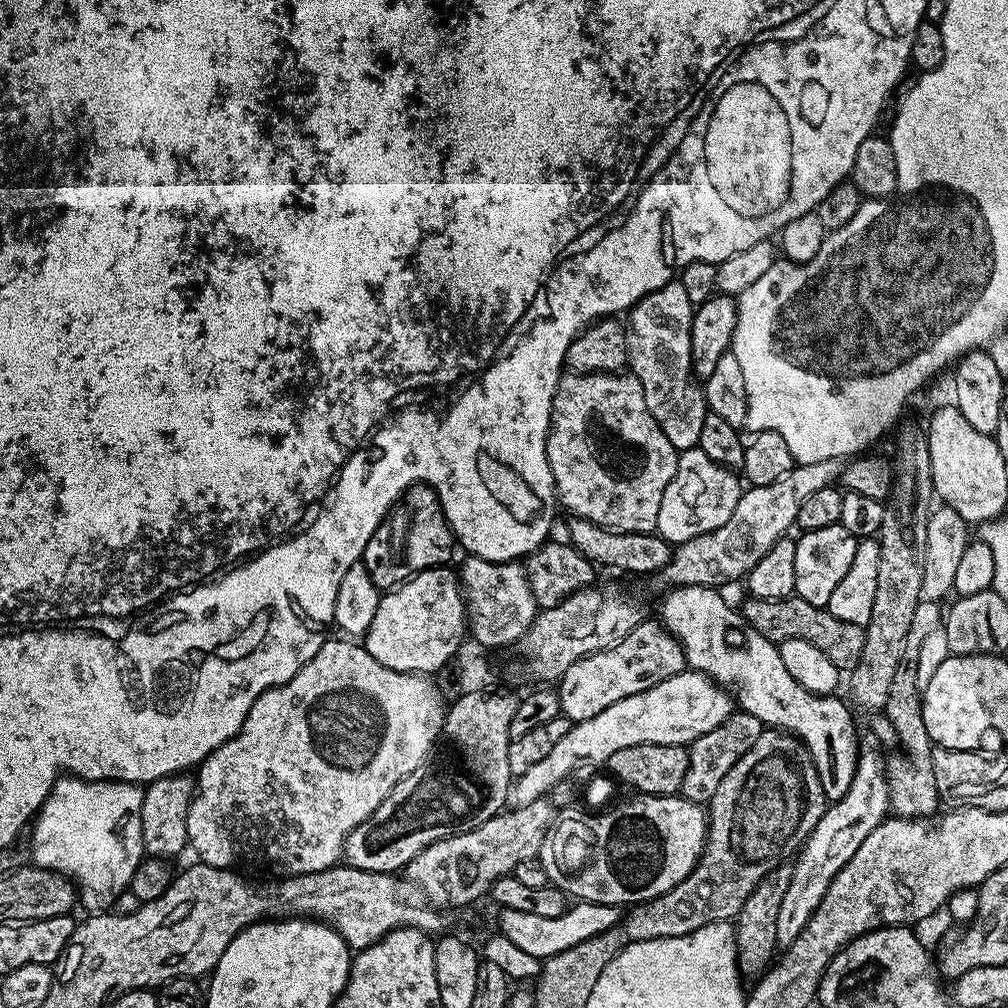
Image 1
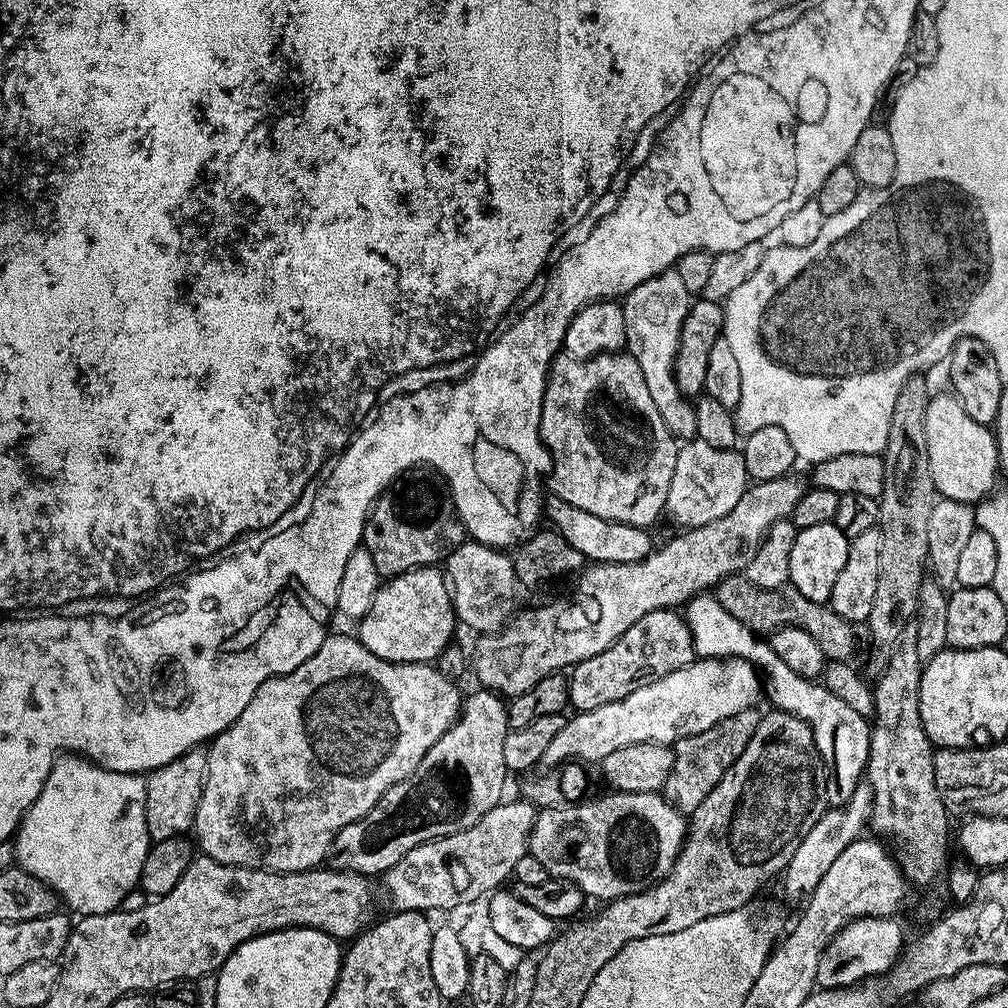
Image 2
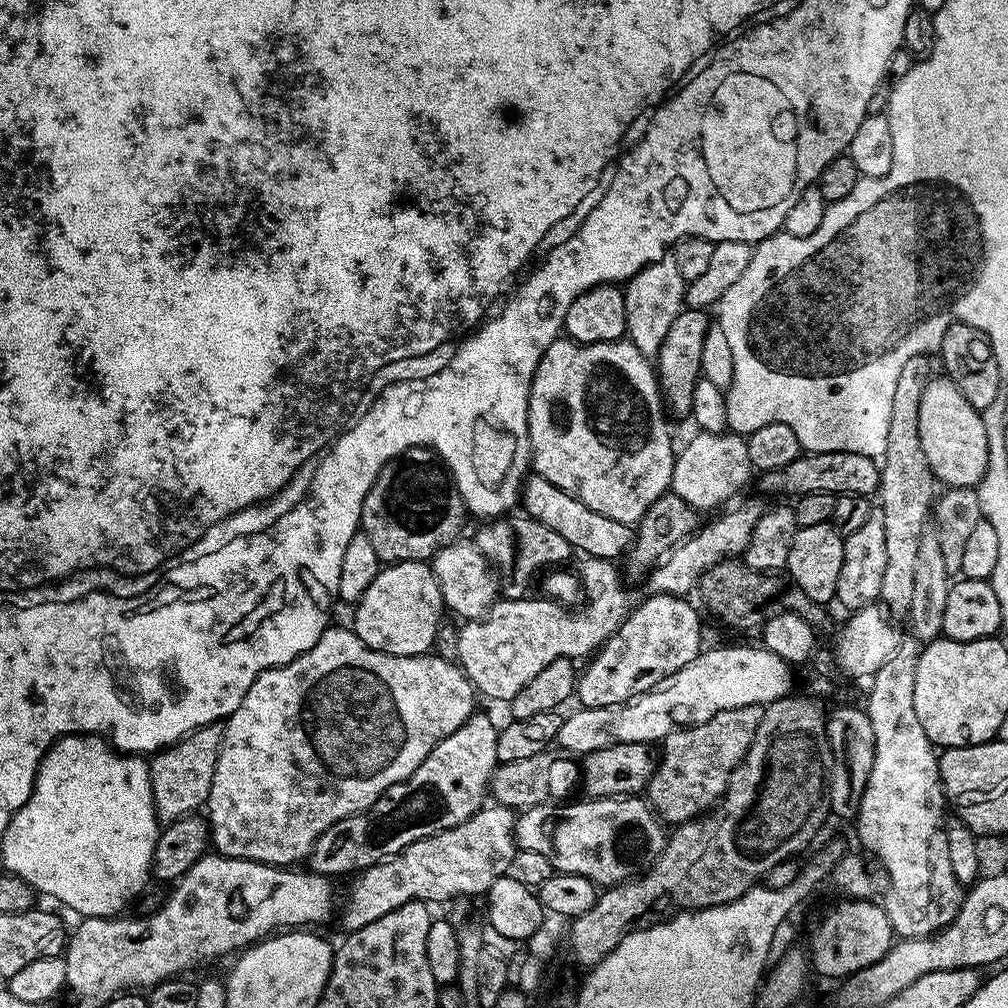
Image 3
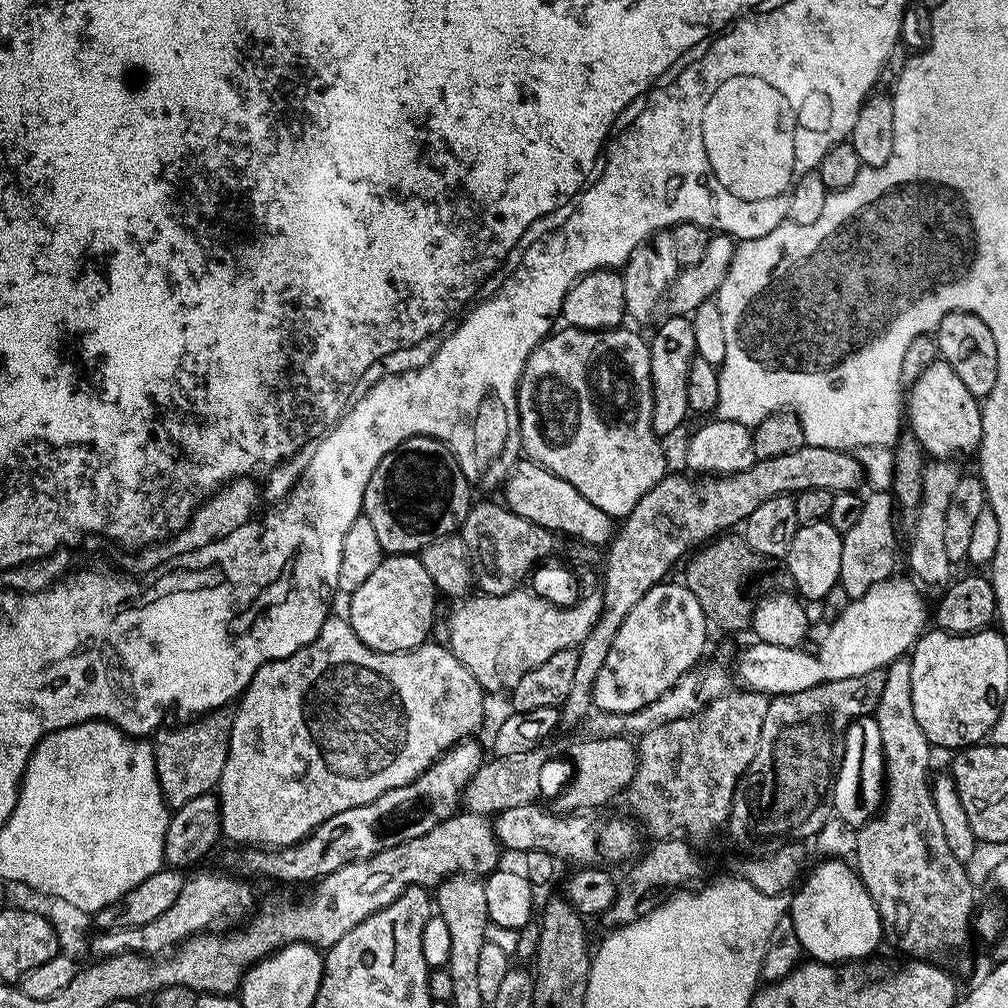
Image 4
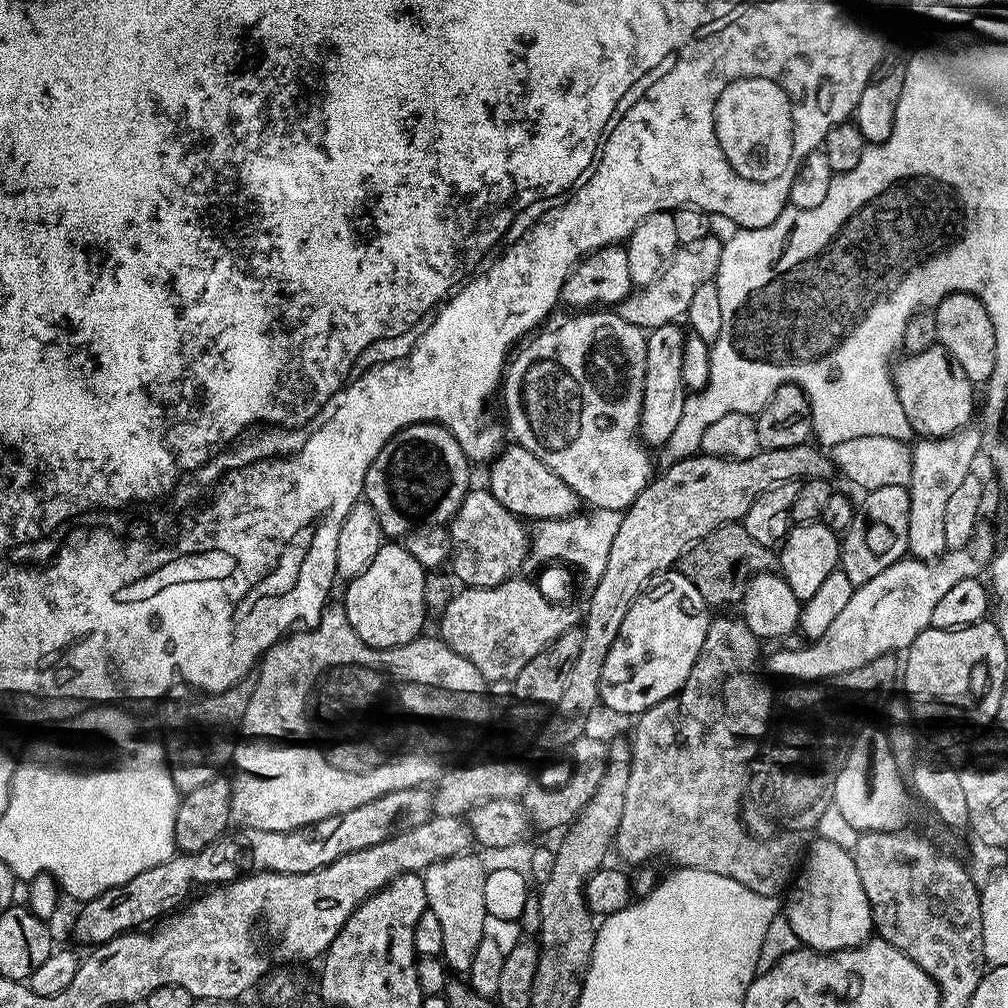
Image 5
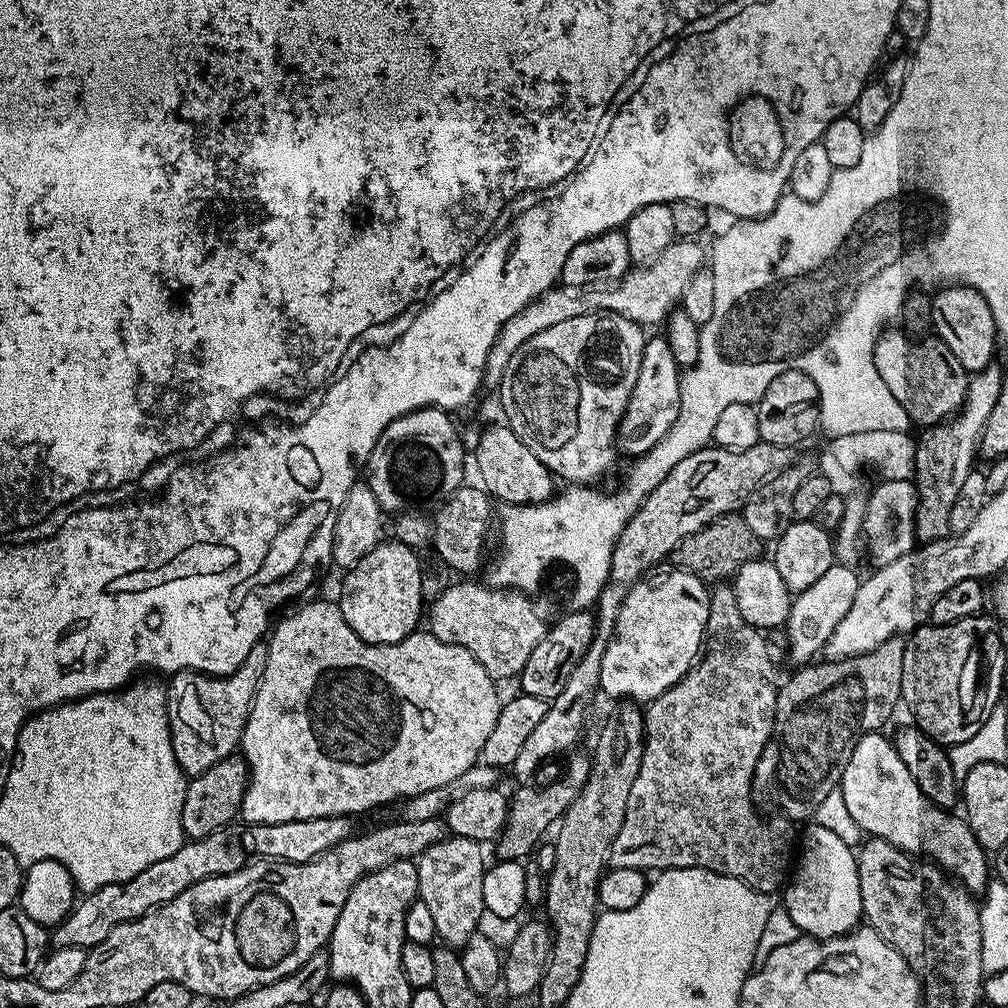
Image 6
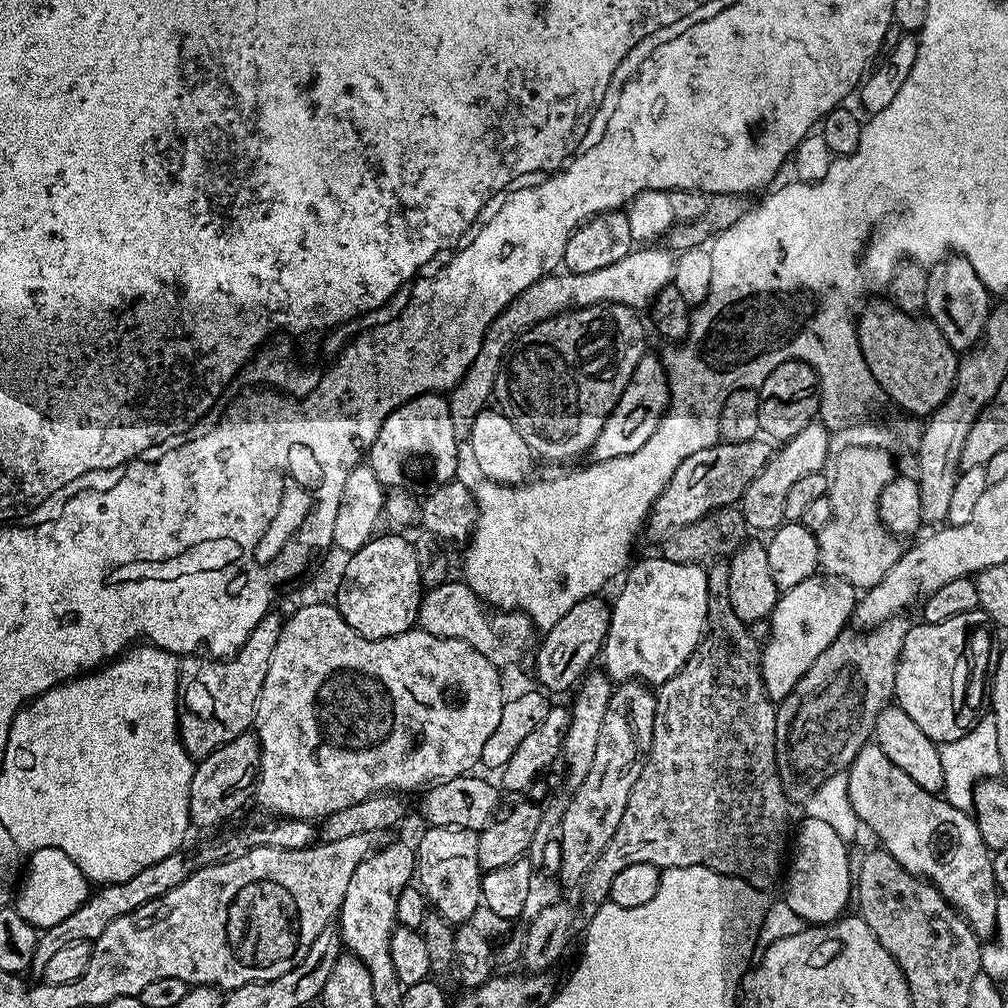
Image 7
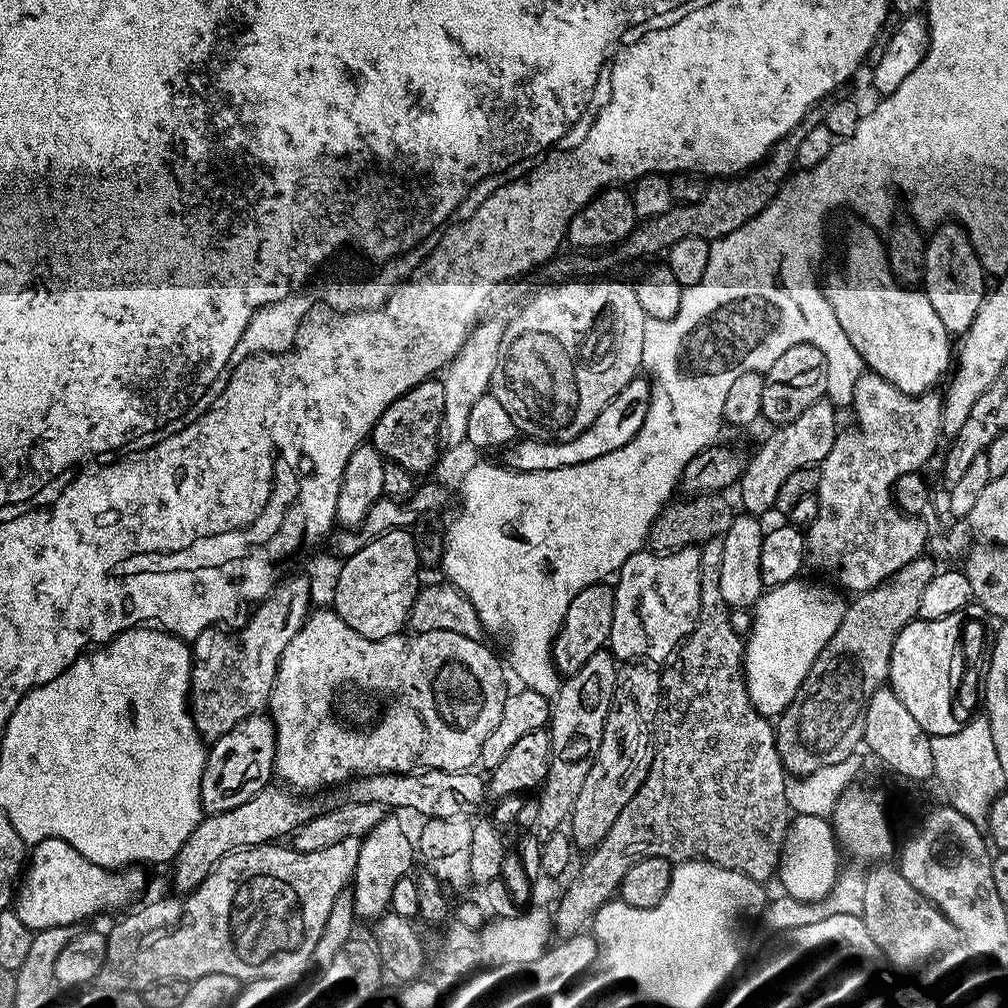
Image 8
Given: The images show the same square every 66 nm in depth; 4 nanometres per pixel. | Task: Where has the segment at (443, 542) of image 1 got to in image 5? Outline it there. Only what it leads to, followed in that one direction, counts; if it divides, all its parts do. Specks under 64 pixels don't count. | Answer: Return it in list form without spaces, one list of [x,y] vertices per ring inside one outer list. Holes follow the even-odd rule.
[[[411,424],[378,450],[378,458],[366,470],[363,499],[374,510],[385,537],[409,536],[417,526],[442,528],[451,524],[458,506],[470,490],[468,484],[468,455],[440,424]]]

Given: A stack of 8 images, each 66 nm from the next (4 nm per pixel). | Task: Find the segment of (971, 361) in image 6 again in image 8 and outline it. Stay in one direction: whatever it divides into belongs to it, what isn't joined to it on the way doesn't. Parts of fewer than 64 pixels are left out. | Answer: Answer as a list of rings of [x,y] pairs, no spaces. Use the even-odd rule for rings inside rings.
[[[945,222],[927,237],[922,290],[930,298],[930,306],[934,306],[942,326],[946,326],[950,334],[963,334],[974,322],[978,306],[982,306],[986,295],[984,279],[986,273],[980,263],[980,253],[959,223]]]

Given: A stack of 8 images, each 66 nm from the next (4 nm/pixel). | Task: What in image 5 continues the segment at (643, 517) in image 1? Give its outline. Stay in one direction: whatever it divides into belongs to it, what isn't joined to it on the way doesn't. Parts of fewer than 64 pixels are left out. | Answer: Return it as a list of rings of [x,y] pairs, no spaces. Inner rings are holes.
[[[584,310],[572,314],[565,324],[544,331],[537,331],[506,365],[502,396],[504,392],[511,439],[546,462],[583,503],[623,513],[654,479],[653,453],[640,439],[648,341],[645,329],[626,322],[616,310]]]

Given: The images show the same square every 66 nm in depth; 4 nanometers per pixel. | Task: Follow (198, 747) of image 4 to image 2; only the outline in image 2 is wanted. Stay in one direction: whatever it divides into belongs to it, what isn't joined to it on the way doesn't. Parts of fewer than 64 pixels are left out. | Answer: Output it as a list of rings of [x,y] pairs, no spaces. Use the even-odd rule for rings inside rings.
[[[193,750],[174,758],[174,762],[166,762],[166,766],[147,773],[146,830],[149,841],[174,838],[187,833],[195,825],[196,811],[198,802],[202,798],[207,769],[207,751]]]

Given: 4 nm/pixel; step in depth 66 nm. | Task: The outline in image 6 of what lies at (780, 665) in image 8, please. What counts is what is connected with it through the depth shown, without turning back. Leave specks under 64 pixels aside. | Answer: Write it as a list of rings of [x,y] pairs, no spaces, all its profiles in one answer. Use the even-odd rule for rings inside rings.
[[[833,562],[830,570],[826,570],[826,574],[822,574],[822,578],[814,582],[814,586],[795,593],[792,609],[789,610],[786,621],[788,656],[793,660],[793,665],[807,665],[823,653],[828,645],[830,634],[834,634],[838,622],[846,618],[846,613],[854,603],[854,594],[858,594],[860,589],[861,577],[856,576],[856,570],[855,567],[847,564]]]

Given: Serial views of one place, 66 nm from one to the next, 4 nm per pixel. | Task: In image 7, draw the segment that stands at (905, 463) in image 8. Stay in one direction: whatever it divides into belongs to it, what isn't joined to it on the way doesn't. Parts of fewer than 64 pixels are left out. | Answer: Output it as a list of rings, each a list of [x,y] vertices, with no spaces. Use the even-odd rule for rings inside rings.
[[[854,446],[837,455],[830,468],[828,497],[832,521],[816,533],[820,568],[829,576],[850,582],[858,590],[867,590],[882,582],[905,550],[905,545],[900,544],[901,537],[888,531],[879,516],[882,490],[898,475],[897,465],[888,456],[887,448]]]

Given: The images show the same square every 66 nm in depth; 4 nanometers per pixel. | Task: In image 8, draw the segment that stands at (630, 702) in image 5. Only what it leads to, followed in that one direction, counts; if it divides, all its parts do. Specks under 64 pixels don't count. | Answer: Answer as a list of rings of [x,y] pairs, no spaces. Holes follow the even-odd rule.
[[[689,546],[677,548],[675,552],[653,552],[651,550],[641,550],[635,552],[620,568],[614,580],[616,593],[614,594],[614,626],[610,626],[610,638],[607,647],[612,655],[620,662],[656,662],[652,660],[667,661],[675,653],[680,644],[694,630],[696,616],[700,613],[700,548]]]

